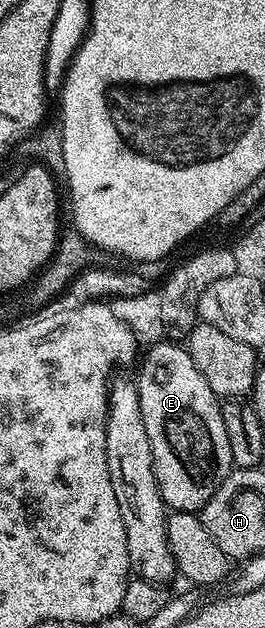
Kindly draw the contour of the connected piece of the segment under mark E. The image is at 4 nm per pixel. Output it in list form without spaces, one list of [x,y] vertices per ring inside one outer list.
[[[159,342],[147,355],[144,353],[143,367],[137,373],[137,385],[139,388],[139,399],[141,400],[141,416],[145,420],[145,432],[149,436],[149,448],[153,448],[153,472],[157,476],[157,484],[159,491],[163,497],[163,505],[175,512],[198,512],[209,500],[209,496],[213,496],[213,492],[217,492],[219,487],[233,469],[231,461],[231,453],[229,452],[229,436],[225,436],[225,420],[223,419],[223,407],[220,399],[213,392],[213,388],[209,388],[209,380],[205,380],[205,376],[201,376],[201,372],[197,368],[197,364],[193,364],[193,356],[187,350],[186,345],[175,342]]]

